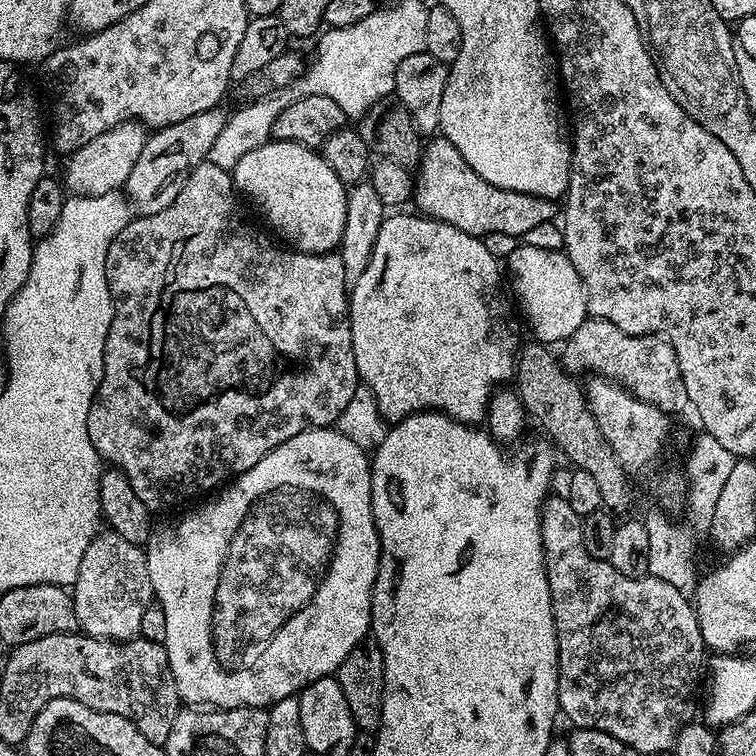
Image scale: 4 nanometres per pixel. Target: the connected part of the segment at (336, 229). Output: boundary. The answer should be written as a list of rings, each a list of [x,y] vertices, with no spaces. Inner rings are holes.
[[[269,139],[268,143],[260,144],[254,150],[242,154],[236,165],[231,168],[232,183],[239,195],[248,200],[264,215],[264,220],[277,232],[285,245],[291,246],[297,252],[310,254],[326,254],[339,249],[342,230],[346,226],[346,202],[348,188],[330,170],[323,155],[315,148],[307,148],[298,142]]]

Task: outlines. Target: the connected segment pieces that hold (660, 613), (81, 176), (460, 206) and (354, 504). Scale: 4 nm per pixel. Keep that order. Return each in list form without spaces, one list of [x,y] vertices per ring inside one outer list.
[[[549,495],[540,511],[540,525],[542,526],[542,550],[544,551],[544,565],[546,566],[546,578],[550,582],[550,598],[554,610],[554,622],[556,623],[556,637],[558,638],[558,702],[563,719],[572,723],[573,729],[593,728],[599,732],[610,734],[618,738],[626,746],[638,750],[641,754],[648,752],[671,753],[676,747],[676,739],[685,724],[693,719],[696,712],[696,691],[700,688],[700,675],[706,672],[706,649],[702,630],[698,626],[696,610],[691,599],[664,582],[661,578],[652,575],[627,576],[618,570],[608,560],[595,560],[586,554],[586,546],[578,543],[578,517],[567,498]]]
[[[127,120],[102,134],[98,138],[90,138],[86,146],[67,157],[68,169],[62,175],[63,183],[69,193],[78,196],[101,196],[107,192],[123,189],[130,178],[130,170],[134,170],[138,158],[142,154],[142,146],[146,146],[149,129],[139,120]]]
[[[437,138],[423,145],[418,170],[414,176],[414,204],[425,216],[441,220],[471,236],[515,236],[527,238],[530,230],[542,226],[542,222],[553,222],[558,216],[557,201],[547,200],[534,194],[496,188],[486,182],[458,154],[448,140]]]
[[[335,427],[327,428],[311,428],[302,434],[298,434],[294,438],[290,438],[286,442],[282,442],[282,446],[278,446],[274,450],[270,450],[270,454],[266,454],[266,458],[262,458],[262,462],[258,462],[258,466],[254,466],[250,470],[246,470],[242,475],[235,477],[227,486],[221,487],[218,494],[213,495],[213,500],[205,499],[201,508],[196,508],[193,512],[185,514],[181,520],[172,520],[169,524],[153,527],[152,533],[148,536],[146,551],[144,557],[148,563],[150,570],[150,586],[152,587],[153,597],[158,601],[160,609],[166,614],[166,638],[163,646],[168,652],[168,661],[170,662],[170,670],[174,674],[174,682],[176,689],[180,695],[181,701],[188,706],[211,706],[216,710],[226,708],[263,708],[277,704],[282,698],[287,696],[296,696],[310,682],[314,682],[323,676],[331,676],[335,673],[336,667],[346,658],[346,654],[350,654],[350,650],[354,650],[354,646],[358,646],[369,635],[372,626],[372,587],[376,581],[378,574],[378,562],[380,561],[380,539],[378,538],[378,530],[374,526],[374,514],[372,513],[372,499],[370,498],[370,478],[372,477],[372,466],[370,456],[365,449],[360,448],[354,442],[350,442],[350,438],[346,438],[346,434],[342,434]]]

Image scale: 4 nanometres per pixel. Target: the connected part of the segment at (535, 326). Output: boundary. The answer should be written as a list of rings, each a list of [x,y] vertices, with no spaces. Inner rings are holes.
[[[524,242],[513,252],[507,253],[506,259],[506,276],[510,281],[511,295],[518,308],[520,303],[520,308],[536,335],[533,337],[539,343],[549,346],[569,340],[574,330],[578,330],[578,326],[582,326],[582,322],[589,319],[589,315],[584,283],[578,270],[574,270],[574,262],[570,262],[567,252],[546,250]]]

